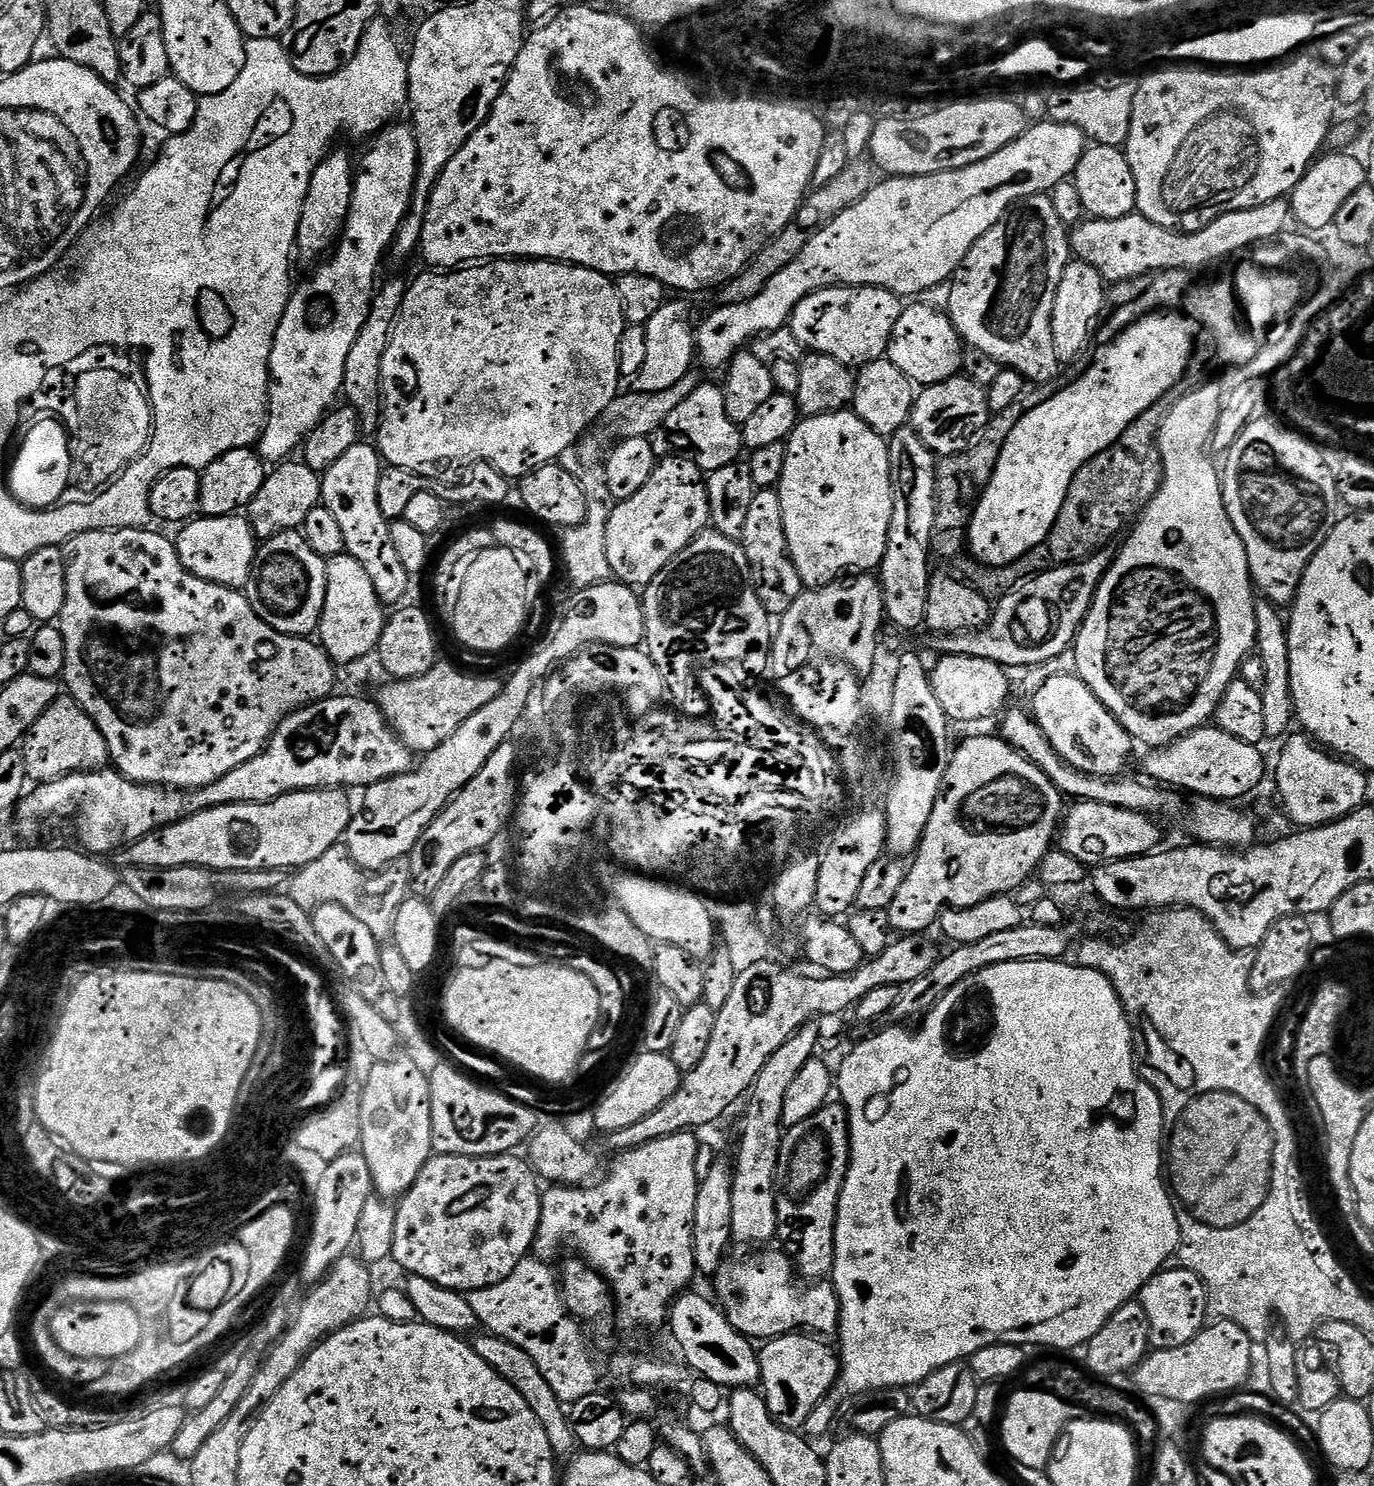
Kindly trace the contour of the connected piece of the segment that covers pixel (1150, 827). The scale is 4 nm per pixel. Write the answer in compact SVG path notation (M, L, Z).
M1081 800L1067 809L1058 832L1058 844L1066 854L1078 858L1078 862L1085 866L1095 866L1110 860L1133 860L1136 856L1147 856L1149 852L1161 847L1160 828L1156 824L1159 823L1153 817L1143 816L1134 810L1122 810L1118 806L1106 806L1102 802Z

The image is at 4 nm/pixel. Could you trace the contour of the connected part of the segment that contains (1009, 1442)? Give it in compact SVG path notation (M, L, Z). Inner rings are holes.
M1031 1386L1023 1390L1025 1392L1016 1392L1009 1400L1007 1397L1003 1405L1002 1419L998 1424L1000 1440L1005 1450L1016 1459L1017 1465L1044 1470L1052 1463L1056 1443L1064 1435L1065 1428L1077 1419L1078 1412L1073 1405L1054 1394L1037 1392Z

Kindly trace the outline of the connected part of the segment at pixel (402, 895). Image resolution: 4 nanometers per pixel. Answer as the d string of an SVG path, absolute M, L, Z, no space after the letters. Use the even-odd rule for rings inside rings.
M344 846L334 847L326 851L326 854L322 854L314 862L310 862L300 868L286 885L286 895L294 898L294 902L298 902L298 906L308 908L309 904L311 904L308 900L312 900L311 907L313 909L320 908L323 904L342 906L346 910L350 910L350 914L354 914L354 918L358 918L358 922L363 922L370 929L370 934L374 934L374 938L381 942L392 940L392 931L394 930L394 922L398 915L399 907L402 906L404 900L409 898L411 892L412 869L407 859L395 860L383 872L367 873L355 864L347 847Z

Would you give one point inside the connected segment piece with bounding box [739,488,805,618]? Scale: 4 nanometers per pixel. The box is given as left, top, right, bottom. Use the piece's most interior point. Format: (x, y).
(778, 585)

